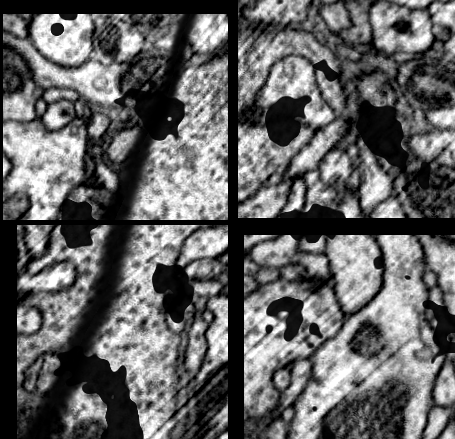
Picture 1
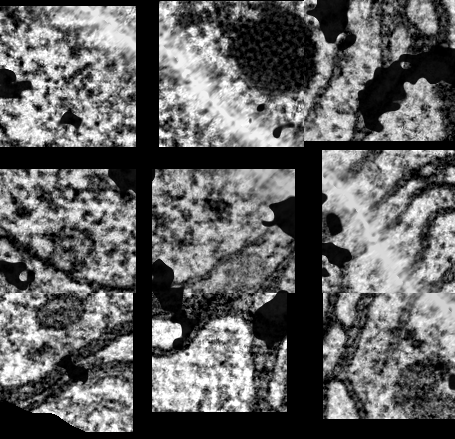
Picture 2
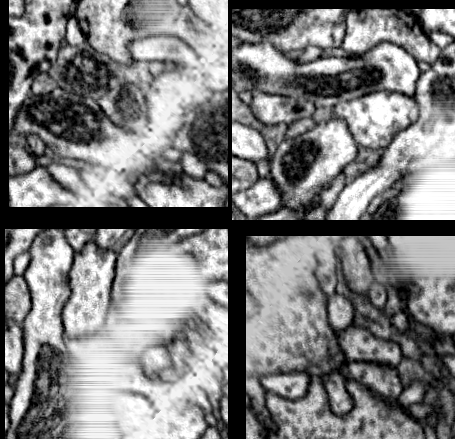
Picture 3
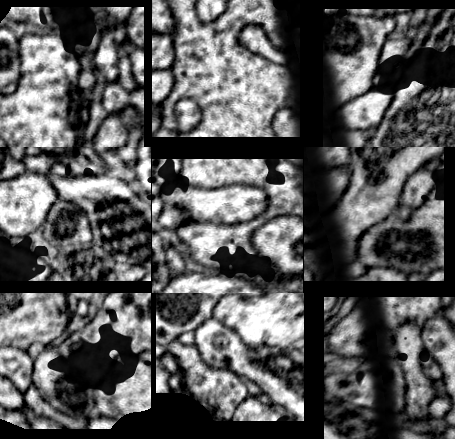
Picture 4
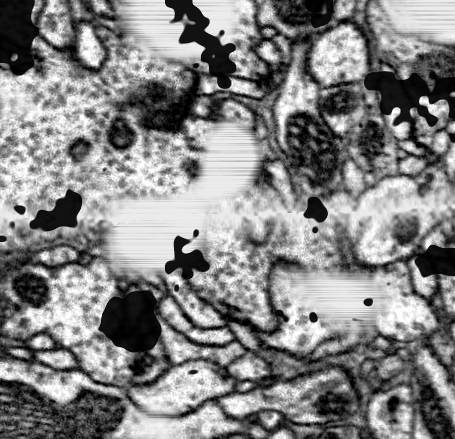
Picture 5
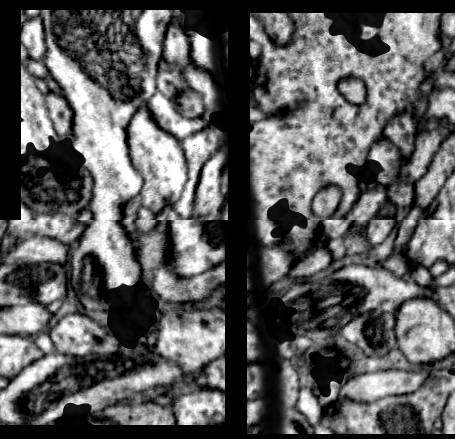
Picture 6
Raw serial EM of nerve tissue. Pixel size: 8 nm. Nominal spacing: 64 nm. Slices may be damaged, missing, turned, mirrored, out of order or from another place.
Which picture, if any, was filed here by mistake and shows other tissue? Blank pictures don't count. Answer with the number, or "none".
2

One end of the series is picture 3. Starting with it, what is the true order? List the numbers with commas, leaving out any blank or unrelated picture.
3, 4, 6, 5, 1

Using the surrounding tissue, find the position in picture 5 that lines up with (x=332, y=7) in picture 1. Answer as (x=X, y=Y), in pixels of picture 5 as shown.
(x=401, y=355)

